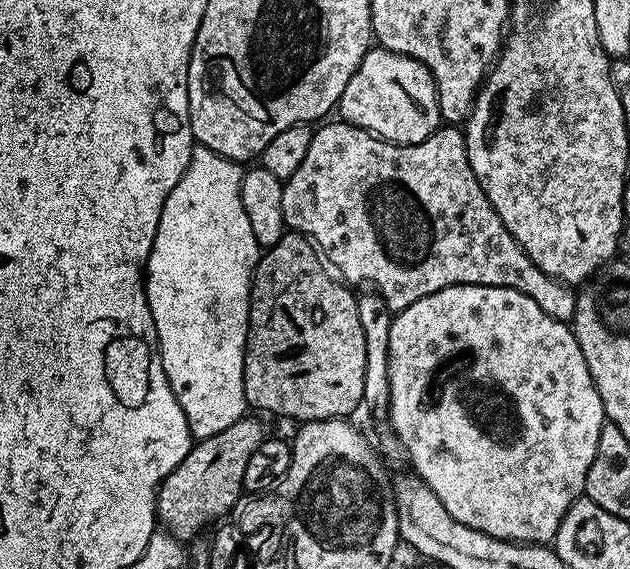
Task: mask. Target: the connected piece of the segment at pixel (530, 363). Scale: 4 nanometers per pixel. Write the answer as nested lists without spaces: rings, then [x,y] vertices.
[[[460,283],[456,287],[430,293],[430,297],[422,297],[406,309],[393,314],[388,376],[390,397],[386,419],[392,422],[391,434],[400,438],[407,462],[412,462],[411,470],[423,483],[430,485],[434,493],[438,493],[438,501],[446,505],[446,513],[450,513],[454,521],[462,521],[462,525],[470,525],[470,529],[478,529],[490,537],[508,539],[511,543],[551,544],[568,510],[584,495],[586,473],[590,473],[590,465],[598,449],[598,433],[602,433],[602,425],[606,421],[602,397],[598,397],[598,389],[590,377],[586,357],[582,357],[582,349],[571,326],[554,321],[554,317],[542,313],[538,304],[526,297],[526,293],[518,293],[518,289]]]

